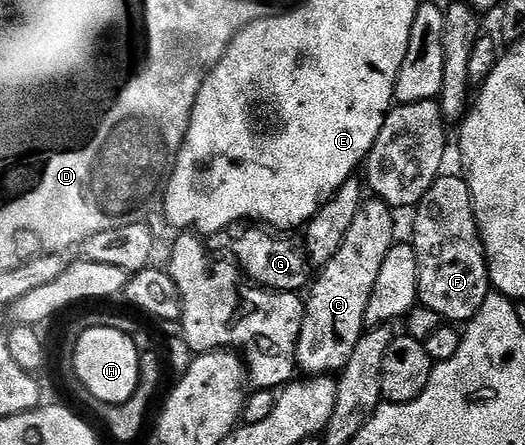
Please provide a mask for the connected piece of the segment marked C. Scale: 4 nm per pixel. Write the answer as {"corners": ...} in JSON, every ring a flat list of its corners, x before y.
{"corners":[[378,199,364,200,361,211,353,218,352,225,345,235,345,243,341,243,341,251,329,259,329,263,322,266,323,273,314,278,309,292,305,297,305,312,303,326,299,332,299,342,295,348,295,360,300,370,307,375,335,375,346,370,353,351,359,346,359,340,365,336,366,309,369,307,370,296,373,295,377,275,381,272,381,265,387,254,397,241,395,236,395,217,390,205]]}

